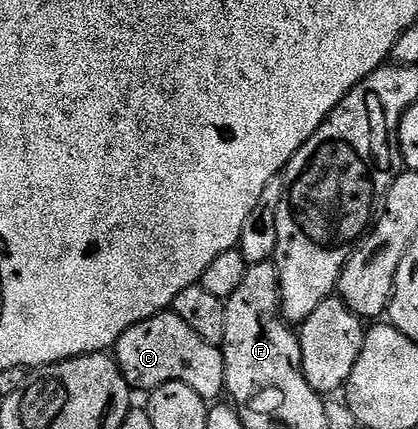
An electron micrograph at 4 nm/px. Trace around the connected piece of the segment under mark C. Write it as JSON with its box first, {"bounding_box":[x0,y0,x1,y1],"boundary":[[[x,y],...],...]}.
{"bounding_box":[112,310,226,402],"boundary":[[[172,310],[157,312],[152,318],[124,330],[112,355],[131,389],[138,391],[139,388],[143,394],[168,382],[184,382],[184,386],[192,386],[192,390],[208,402],[217,401],[226,391],[221,347],[204,342],[204,338],[200,338],[200,334]]]}

